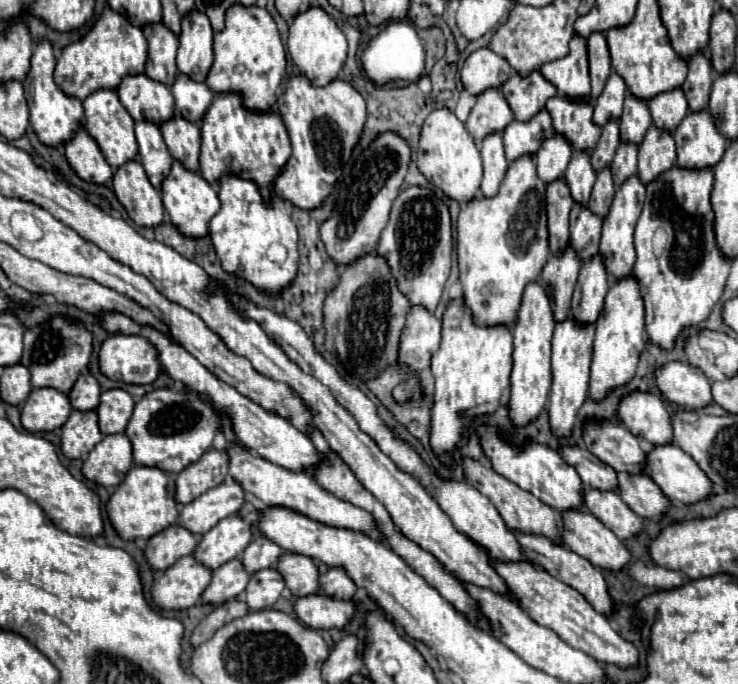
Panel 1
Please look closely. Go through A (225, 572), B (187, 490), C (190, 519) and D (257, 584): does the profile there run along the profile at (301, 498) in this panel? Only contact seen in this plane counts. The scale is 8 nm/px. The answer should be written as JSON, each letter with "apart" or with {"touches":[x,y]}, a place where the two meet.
{"A":"apart","B":{"touches":[229,461]},"C":{"touches":[241,485]},"D":"apart"}

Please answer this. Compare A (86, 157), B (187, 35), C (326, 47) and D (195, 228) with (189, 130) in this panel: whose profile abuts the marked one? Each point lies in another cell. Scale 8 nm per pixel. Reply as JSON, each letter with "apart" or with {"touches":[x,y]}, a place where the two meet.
{"A":"apart","B":"apart","C":"apart","D":{"touches":[185,165]}}

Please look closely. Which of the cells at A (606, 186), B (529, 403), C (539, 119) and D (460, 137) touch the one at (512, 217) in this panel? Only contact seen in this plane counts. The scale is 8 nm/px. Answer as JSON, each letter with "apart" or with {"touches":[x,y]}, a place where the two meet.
{"A":"apart","B":{"touches":[521,299]},"C":{"touches":[521,156]},"D":{"touches":[470,199]}}

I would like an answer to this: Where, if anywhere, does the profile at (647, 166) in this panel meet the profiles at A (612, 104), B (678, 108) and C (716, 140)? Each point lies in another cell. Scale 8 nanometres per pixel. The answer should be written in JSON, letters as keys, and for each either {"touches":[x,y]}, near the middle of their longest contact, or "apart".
{"A":"apart","B":{"touches":[662,126]},"C":{"touches":[675,146]}}

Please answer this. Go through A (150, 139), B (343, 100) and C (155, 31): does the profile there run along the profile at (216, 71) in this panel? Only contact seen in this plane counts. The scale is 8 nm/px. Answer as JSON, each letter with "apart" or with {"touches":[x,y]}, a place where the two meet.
{"A":"apart","B":{"touches":[279,93]},"C":"apart"}

